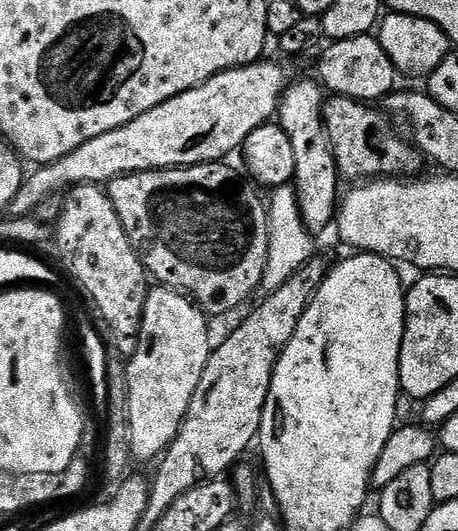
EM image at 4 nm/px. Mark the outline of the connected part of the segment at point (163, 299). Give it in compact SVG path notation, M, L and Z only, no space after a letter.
M162 285L150 288L141 330L135 338L137 346L125 367L129 392L129 442L138 462L160 458L175 439L187 415L187 407L191 407L195 387L199 387L199 379L203 379L211 352L207 320L205 311L180 290Z

